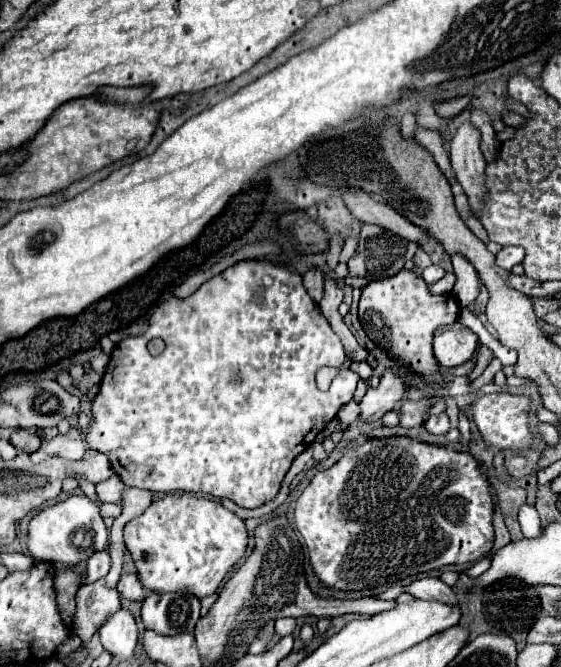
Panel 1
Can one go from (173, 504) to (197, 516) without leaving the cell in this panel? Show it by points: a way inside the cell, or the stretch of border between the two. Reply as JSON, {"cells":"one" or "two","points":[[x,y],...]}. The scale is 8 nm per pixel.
{"cells":"one","points":[[185,511]]}

